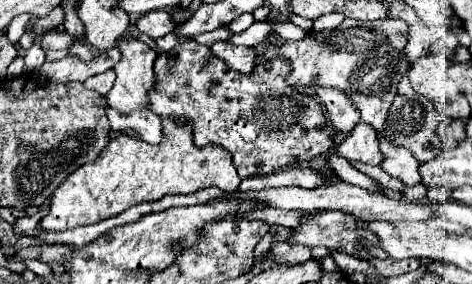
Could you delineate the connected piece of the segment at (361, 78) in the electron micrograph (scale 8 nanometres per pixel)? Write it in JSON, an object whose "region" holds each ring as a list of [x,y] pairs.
{"region":[[[345,19],[341,27],[335,31],[329,31],[329,35],[315,33],[315,37],[305,37],[301,41],[287,41],[285,45],[277,45],[269,49],[267,53],[257,57],[257,63],[263,63],[265,59],[271,59],[275,55],[281,55],[291,61],[293,73],[289,77],[291,85],[307,85],[319,83],[323,87],[337,87],[345,91],[355,107],[361,111],[361,121],[371,125],[377,131],[379,147],[381,147],[381,167],[391,177],[407,183],[417,185],[421,183],[419,175],[419,161],[403,147],[393,145],[383,135],[383,127],[389,115],[391,101],[395,97],[395,85],[399,81],[399,73],[405,71],[407,59],[405,59],[405,45],[407,45],[407,31],[409,25],[401,19],[381,19],[381,21],[357,21],[357,19]]]}

